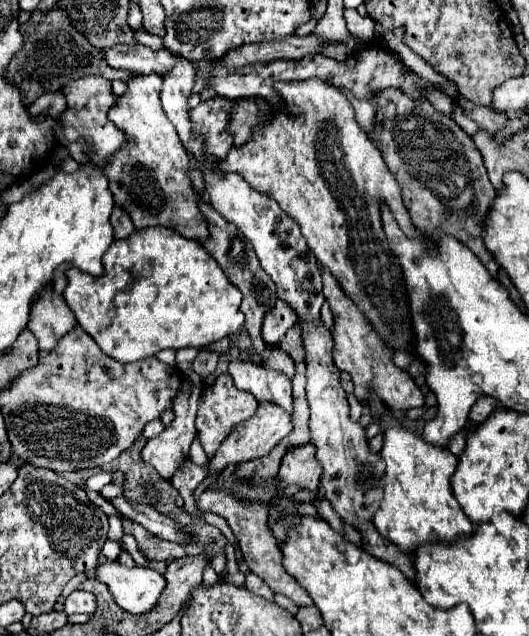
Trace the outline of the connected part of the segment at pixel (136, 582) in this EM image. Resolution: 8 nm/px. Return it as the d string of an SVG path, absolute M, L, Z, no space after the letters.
M117 561L99 565L95 573L109 587L115 603L133 615L153 611L167 583L161 573L149 567L123 567Z

